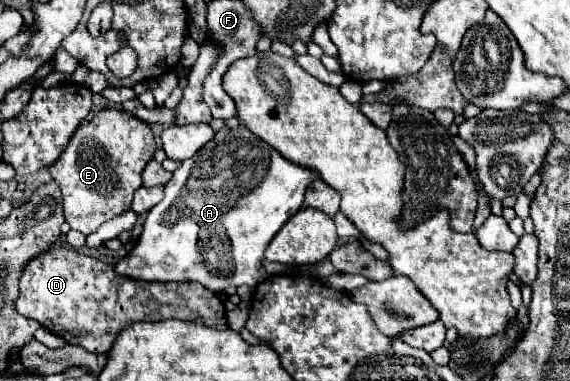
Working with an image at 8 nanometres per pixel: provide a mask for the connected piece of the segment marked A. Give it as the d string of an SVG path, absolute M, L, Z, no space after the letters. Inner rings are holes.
M222 128L190 160L172 174L166 194L144 222L142 236L134 250L116 266L116 272L148 282L200 282L212 292L224 292L234 286L258 286L268 278L262 258L274 234L300 210L304 192L318 174L310 168L286 160L278 150L254 136L248 128Z

